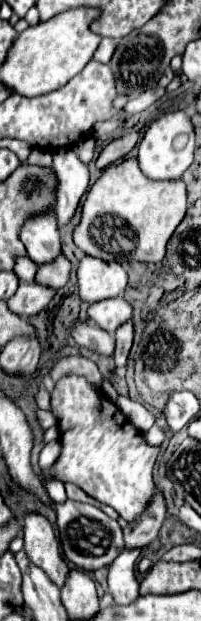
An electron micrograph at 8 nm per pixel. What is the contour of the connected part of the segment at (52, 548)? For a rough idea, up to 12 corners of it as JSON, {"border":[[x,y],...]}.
{"border":[[24,518],[24,552],[58,588],[70,570],[52,524]]}

